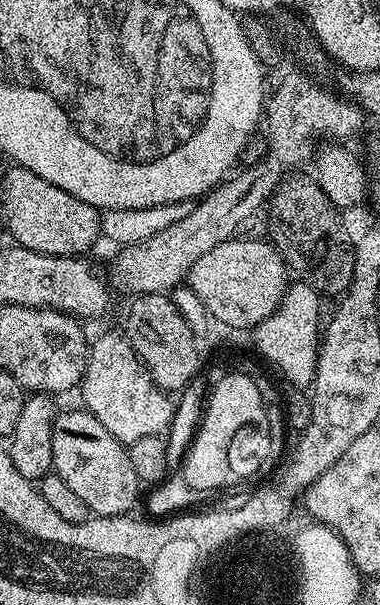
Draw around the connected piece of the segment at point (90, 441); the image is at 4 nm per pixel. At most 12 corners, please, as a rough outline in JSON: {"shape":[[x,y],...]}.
{"shape":[[84,408],[58,412],[52,472],[90,514],[138,504],[129,450]]}

